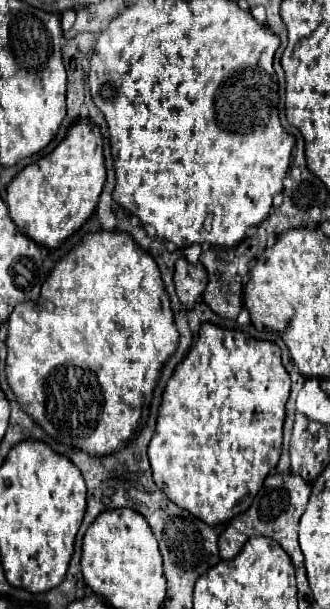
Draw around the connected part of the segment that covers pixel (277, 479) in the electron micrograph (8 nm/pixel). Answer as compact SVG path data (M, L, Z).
M270 472L266 476L262 488L254 496L252 506L244 514L240 514L234 520L230 520L228 528L222 532L222 538L220 538L220 556L222 556L222 560L234 558L242 550L244 542L250 536L262 534L262 536L274 538L288 552L292 562L306 562L304 552L300 548L300 518L302 518L302 514L306 510L308 492L310 492L308 484L300 476L290 474L290 472L286 472L286 474Z

